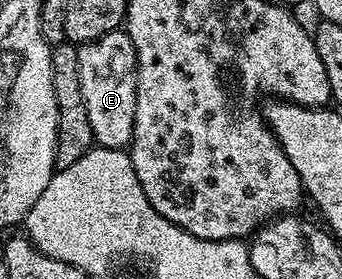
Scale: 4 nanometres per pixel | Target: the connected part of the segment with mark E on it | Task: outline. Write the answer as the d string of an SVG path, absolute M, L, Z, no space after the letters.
M123 28L110 31L78 48L78 83L82 83L82 99L90 118L90 131L101 149L127 150L134 135L134 99L136 98L136 52L130 35Z

